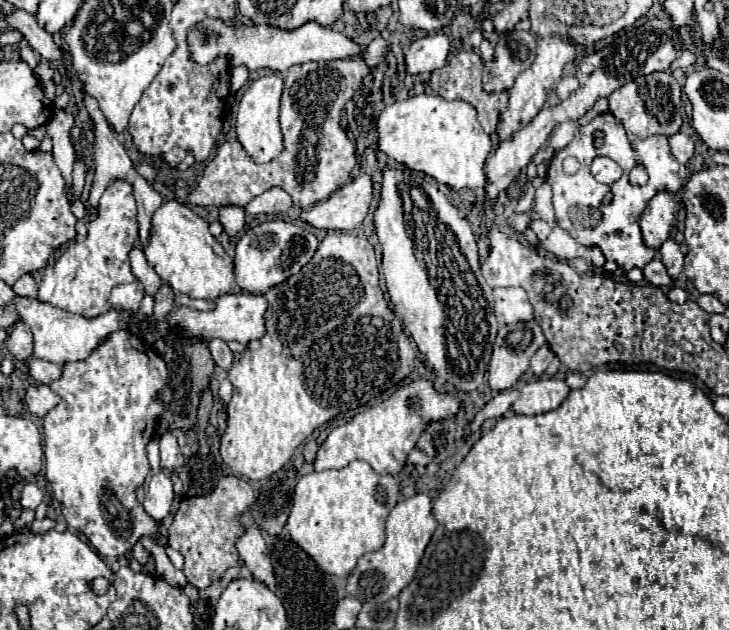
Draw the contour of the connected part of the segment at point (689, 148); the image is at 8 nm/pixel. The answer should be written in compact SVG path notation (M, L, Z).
M678 132L678 134L670 136L670 148L672 148L674 158L678 162L682 162L682 164L686 164L692 158L692 154L694 154L694 142L684 132Z

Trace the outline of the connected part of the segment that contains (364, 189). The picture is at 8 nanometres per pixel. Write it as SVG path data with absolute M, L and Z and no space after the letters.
M360 174L350 184L344 184L326 200L314 204L300 218L314 228L350 232L362 224L372 200L372 178Z

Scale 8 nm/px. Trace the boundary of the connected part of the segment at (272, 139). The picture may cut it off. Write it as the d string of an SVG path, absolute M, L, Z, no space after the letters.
M266 74L258 76L248 84L248 90L244 92L238 112L236 112L236 134L244 150L260 164L270 162L282 152L282 132L278 126L278 106L280 106L280 94L282 94L284 78L280 74Z

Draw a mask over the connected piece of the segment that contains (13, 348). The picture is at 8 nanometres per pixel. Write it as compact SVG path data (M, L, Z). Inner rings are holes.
M20 320L14 324L14 328L8 334L6 340L6 348L8 352L20 360L20 362L28 362L30 358L34 358L34 338L32 338L32 330Z

